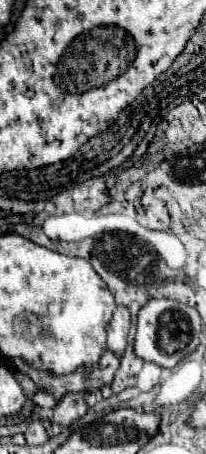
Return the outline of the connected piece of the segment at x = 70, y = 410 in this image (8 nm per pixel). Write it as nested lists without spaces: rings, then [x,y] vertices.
[[[71,393],[57,403],[53,421],[61,427],[71,427],[71,423],[81,419],[85,413],[87,413],[87,405],[83,401],[83,393]]]

